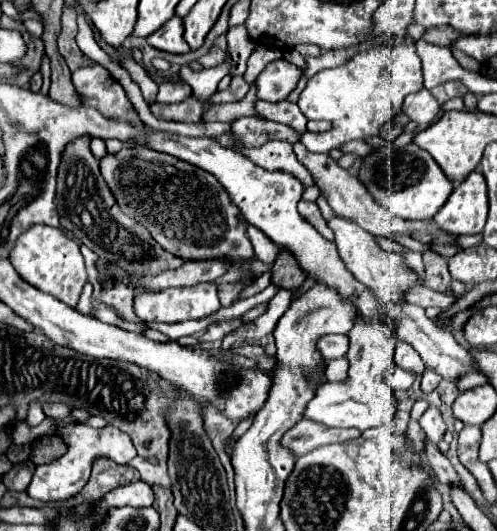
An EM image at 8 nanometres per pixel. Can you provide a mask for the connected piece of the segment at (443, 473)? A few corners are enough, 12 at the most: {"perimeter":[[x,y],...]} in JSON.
{"perimeter":[[434,444],[426,460],[440,484],[462,486],[450,460]]}

